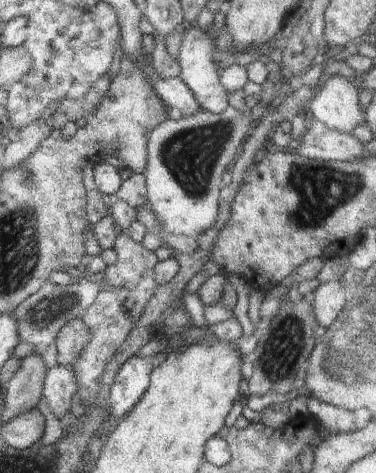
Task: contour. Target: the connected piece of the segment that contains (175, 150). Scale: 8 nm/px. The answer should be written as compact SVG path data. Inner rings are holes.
M228 105L220 114L200 110L192 116L173 115L148 134L143 172L147 203L166 232L198 237L217 222L220 190L224 187L222 175L234 160L238 146L244 138L249 138L248 131L256 124L250 113L238 112Z

